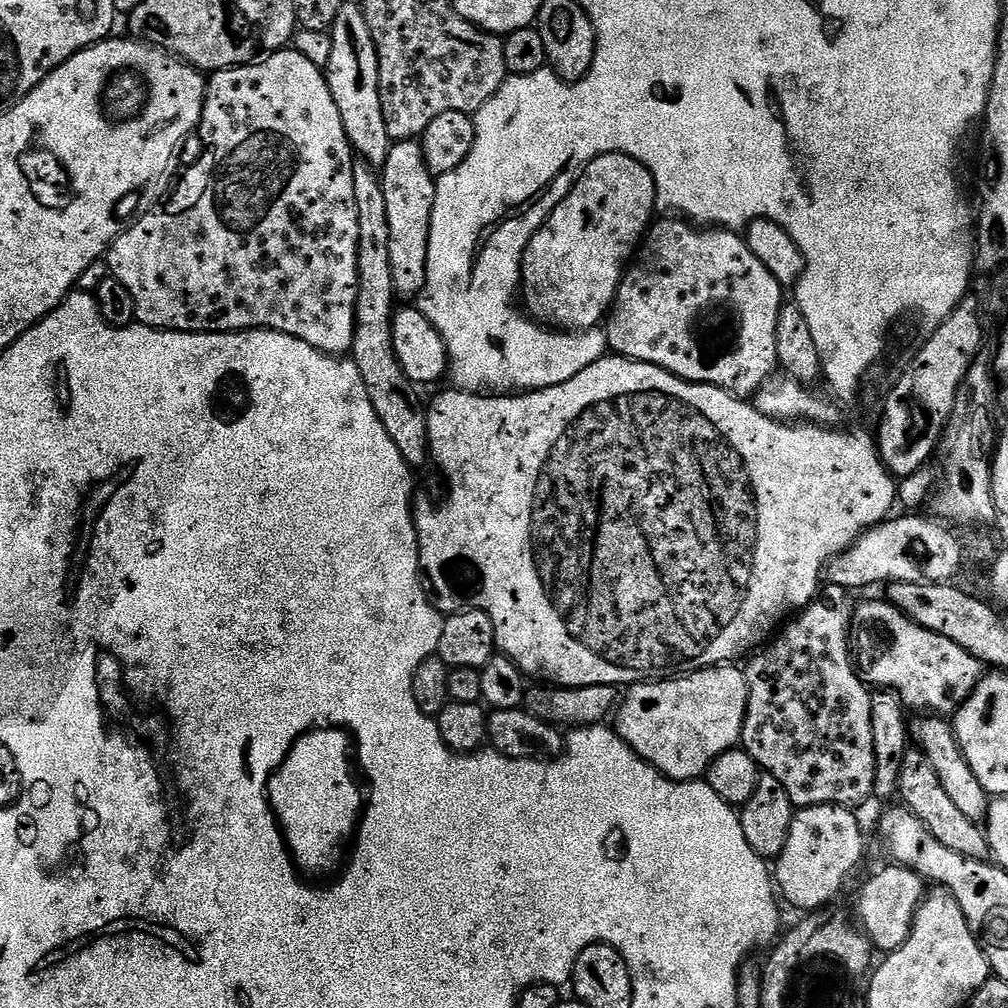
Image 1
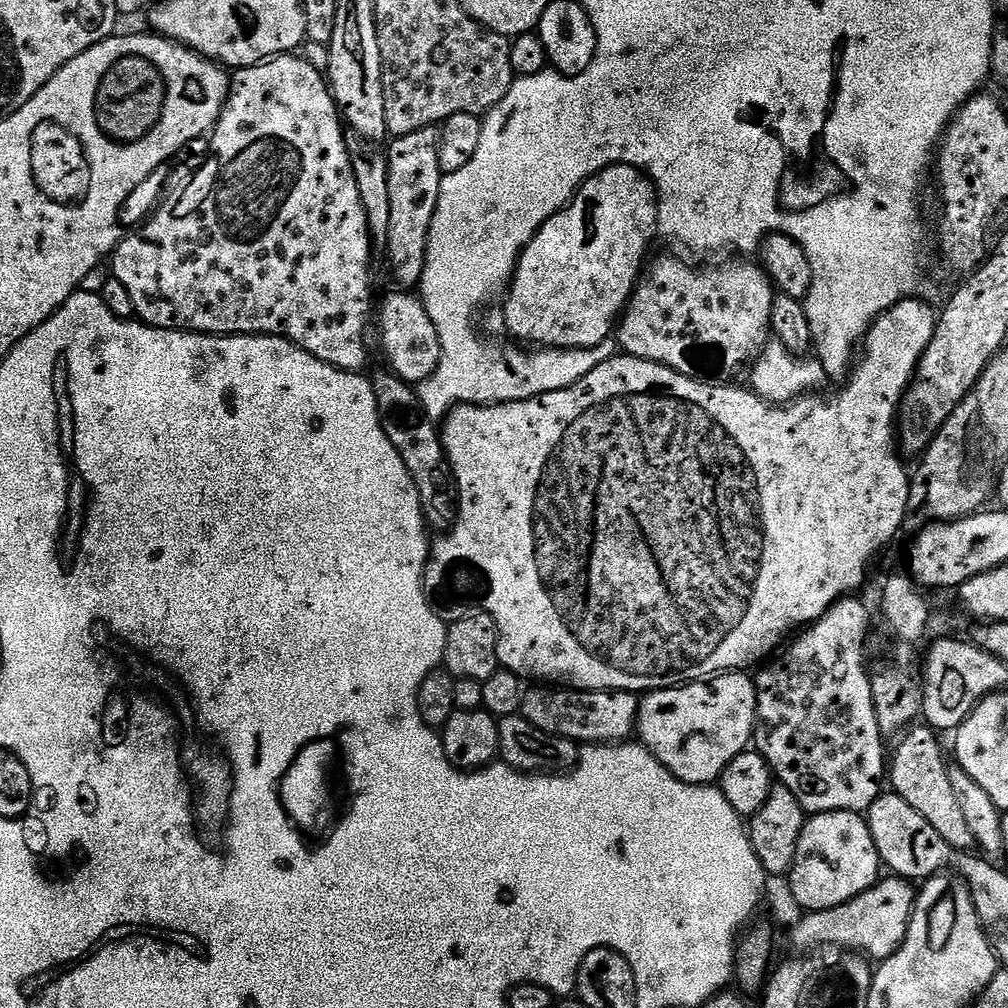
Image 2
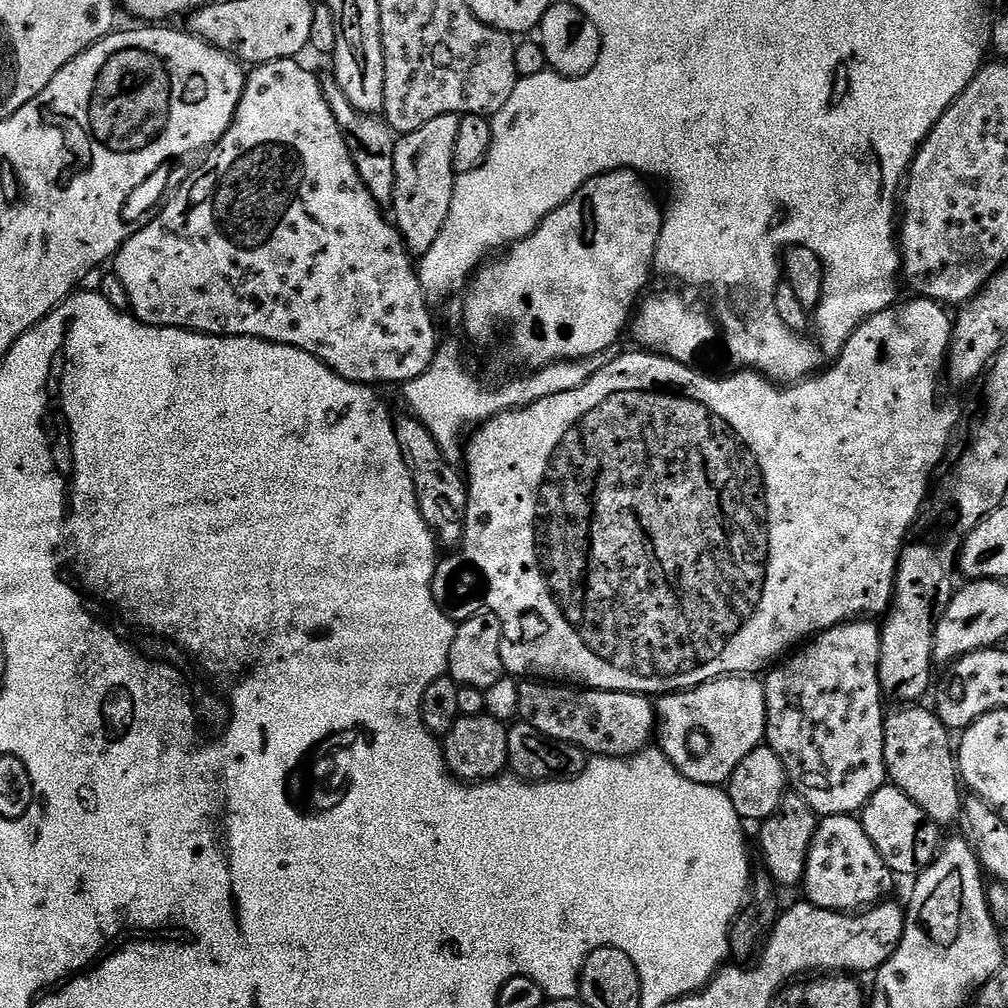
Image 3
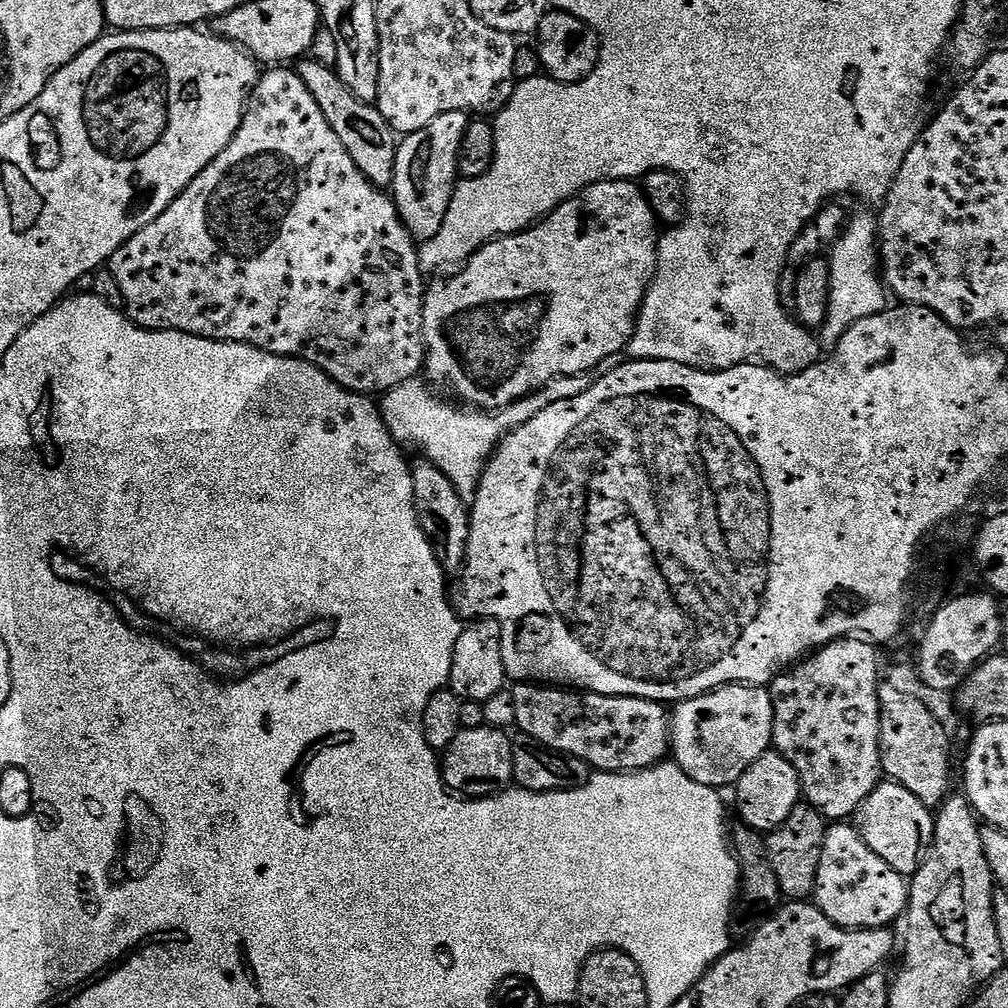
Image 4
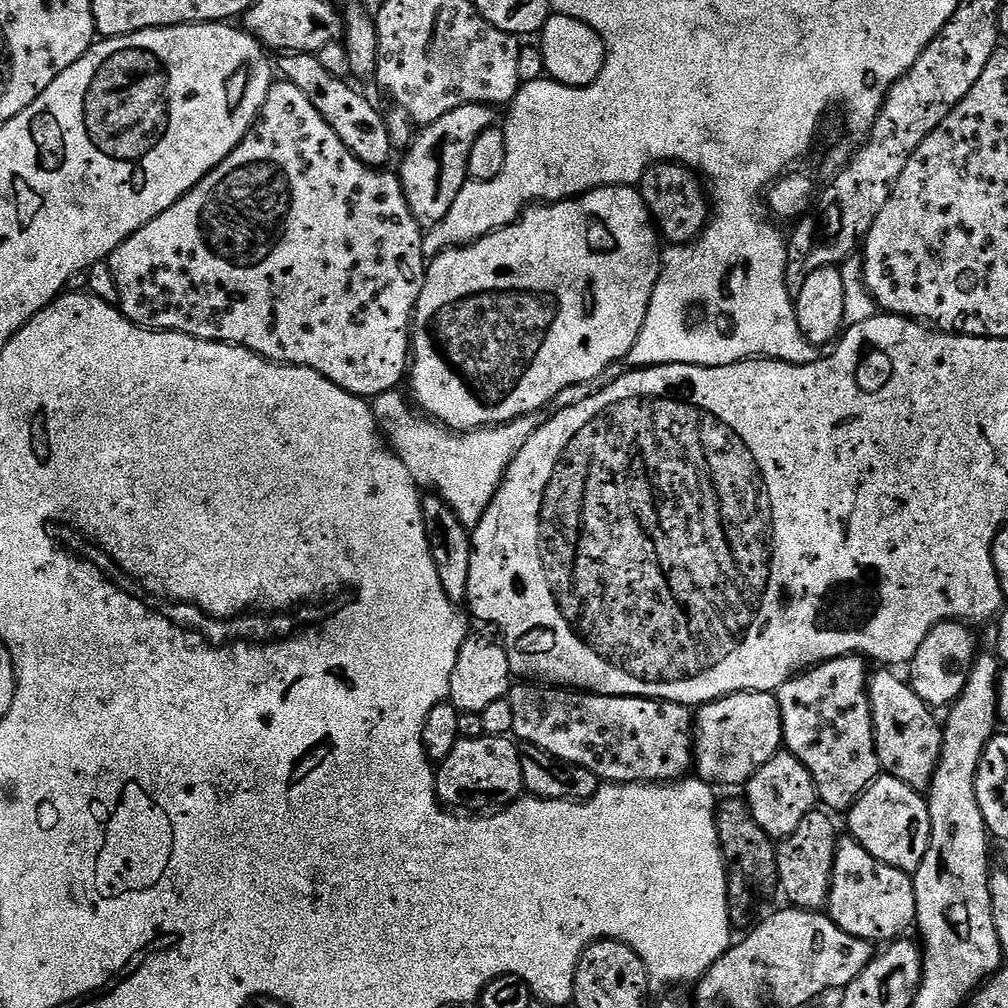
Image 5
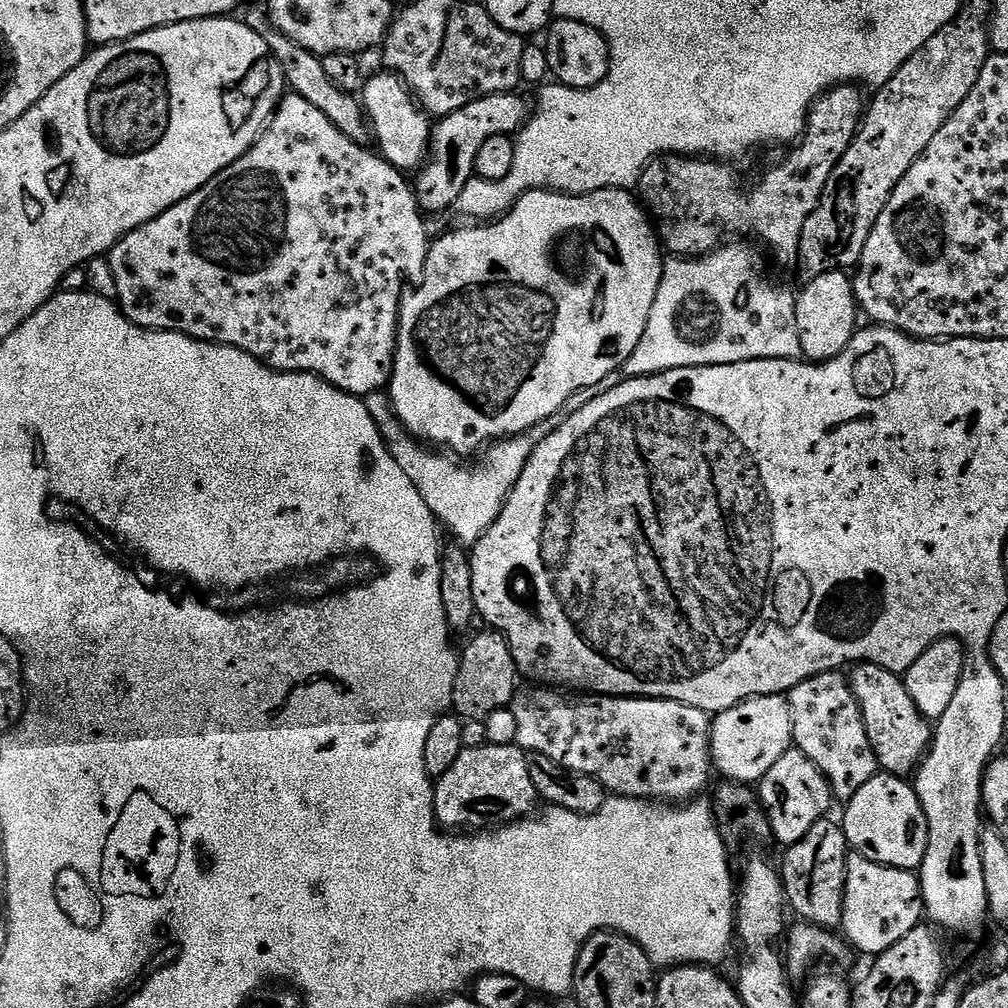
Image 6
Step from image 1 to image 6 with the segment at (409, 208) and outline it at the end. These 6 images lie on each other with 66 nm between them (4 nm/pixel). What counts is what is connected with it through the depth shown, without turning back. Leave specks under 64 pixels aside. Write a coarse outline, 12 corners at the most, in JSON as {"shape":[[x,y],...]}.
{"shape":[[516,92],[478,98],[432,129],[414,180],[421,212],[455,209],[486,138],[528,123]]}

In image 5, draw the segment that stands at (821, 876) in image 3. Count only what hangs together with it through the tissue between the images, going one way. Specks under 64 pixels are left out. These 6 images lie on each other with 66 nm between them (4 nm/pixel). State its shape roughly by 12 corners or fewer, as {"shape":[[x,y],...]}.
{"shape":[[837,839],[826,912],[891,942],[915,925],[913,877]]}

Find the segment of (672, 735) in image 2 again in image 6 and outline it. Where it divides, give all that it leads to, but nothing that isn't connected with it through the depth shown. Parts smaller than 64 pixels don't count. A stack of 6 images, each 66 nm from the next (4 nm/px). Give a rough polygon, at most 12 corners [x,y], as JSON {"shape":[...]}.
{"shape":[[783,695],[712,720],[723,779],[755,785],[791,747]]}

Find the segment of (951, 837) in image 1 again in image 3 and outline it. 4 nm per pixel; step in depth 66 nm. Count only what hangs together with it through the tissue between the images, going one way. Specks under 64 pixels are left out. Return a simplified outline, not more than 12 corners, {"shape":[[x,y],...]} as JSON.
{"shape":[[931,707],[884,718],[890,784],[940,830],[962,816],[950,729]]}

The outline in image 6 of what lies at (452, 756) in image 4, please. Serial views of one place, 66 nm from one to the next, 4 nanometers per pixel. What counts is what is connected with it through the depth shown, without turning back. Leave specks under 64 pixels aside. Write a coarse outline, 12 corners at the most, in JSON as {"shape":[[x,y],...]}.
{"shape":[[517,743],[464,747],[434,787],[444,830],[537,811]]}

